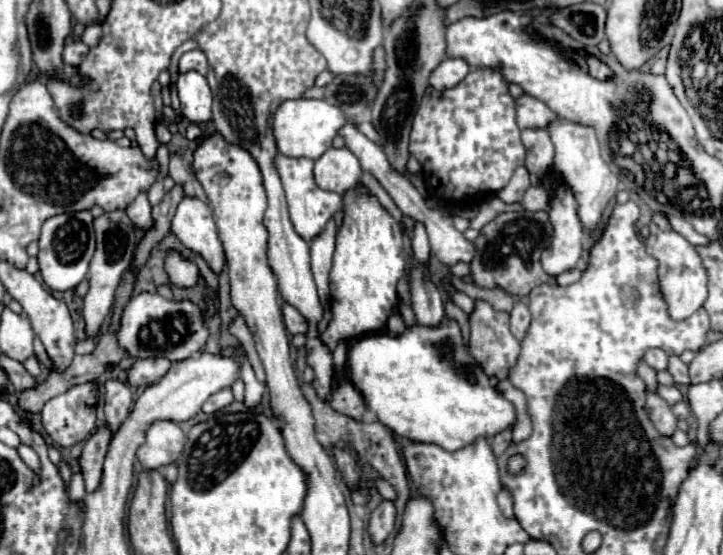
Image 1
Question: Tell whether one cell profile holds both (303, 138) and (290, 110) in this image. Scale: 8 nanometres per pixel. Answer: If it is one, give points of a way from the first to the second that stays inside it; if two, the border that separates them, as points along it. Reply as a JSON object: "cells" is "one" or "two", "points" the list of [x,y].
{"cells":"one","points":[[292,124]]}

